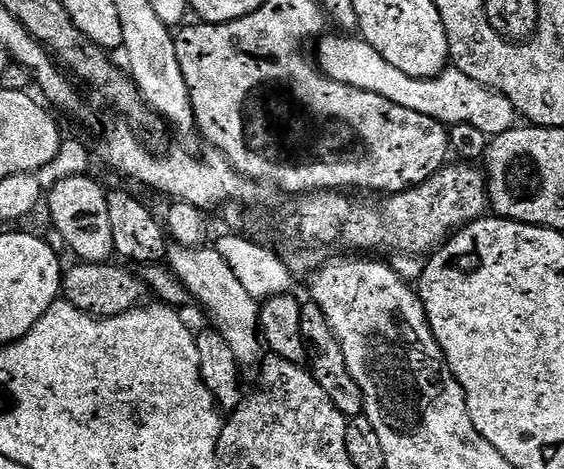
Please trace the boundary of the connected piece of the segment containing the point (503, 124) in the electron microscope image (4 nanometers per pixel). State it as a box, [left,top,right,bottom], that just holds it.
[315,37,518,136]

